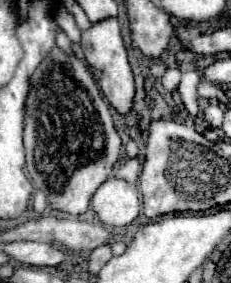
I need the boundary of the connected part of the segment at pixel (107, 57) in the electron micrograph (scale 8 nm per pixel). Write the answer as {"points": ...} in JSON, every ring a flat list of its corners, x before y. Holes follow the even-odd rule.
{"points":[[105,18,101,22,95,22,89,30,85,30,83,38,81,38,81,48,85,52,87,64,93,70,93,76,99,76,97,84,99,84,101,92,105,94,105,98,111,102,111,106,119,114,127,114,133,104,135,82,133,82,133,72,131,72,131,66,127,60,127,50,123,46,121,28,119,28,117,18],[101,74,103,74,103,80,101,80]]}

